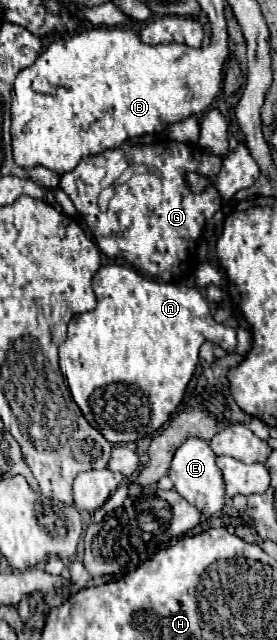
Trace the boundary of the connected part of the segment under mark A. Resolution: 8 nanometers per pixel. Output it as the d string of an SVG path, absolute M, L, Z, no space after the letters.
M120 264L102 266L92 278L92 288L98 306L74 316L70 322L68 338L60 344L60 370L74 402L92 428L102 432L102 436L112 444L136 442L154 434L182 402L198 364L198 348L202 342L210 340L227 352L236 352L236 330L214 322L208 302L198 288L148 280L136 270Z

